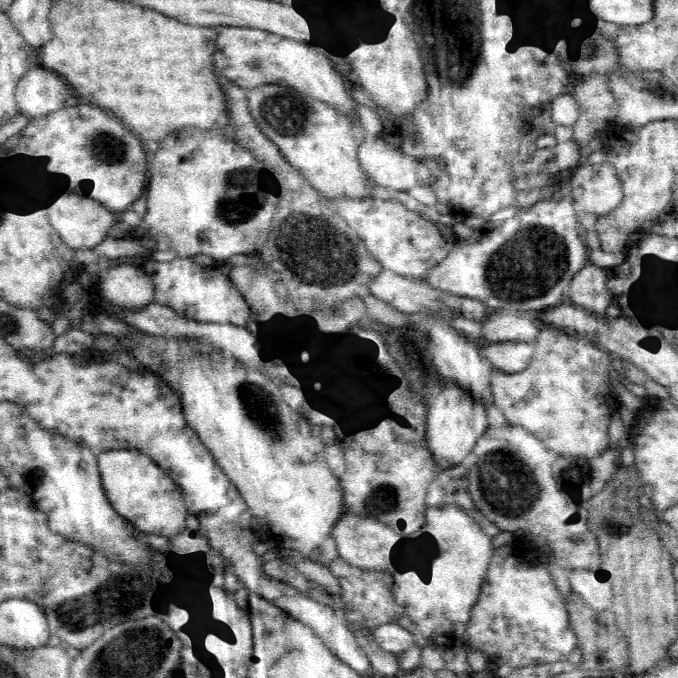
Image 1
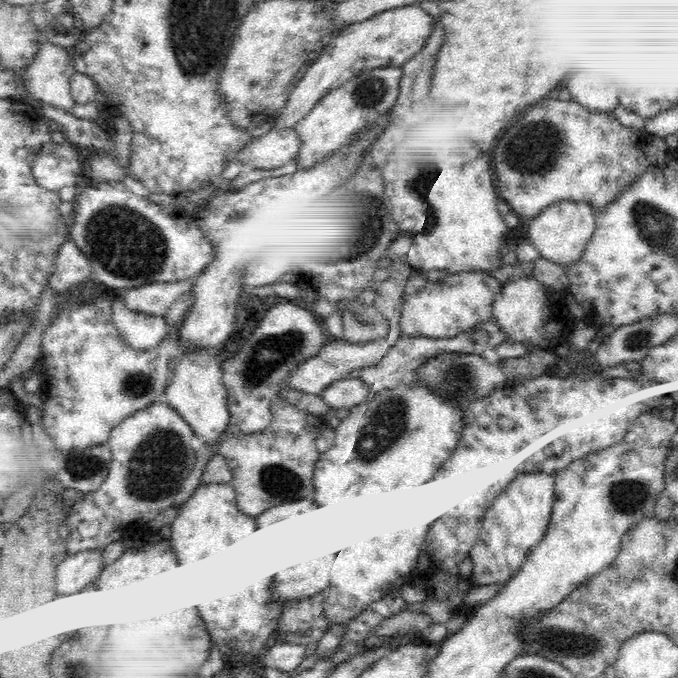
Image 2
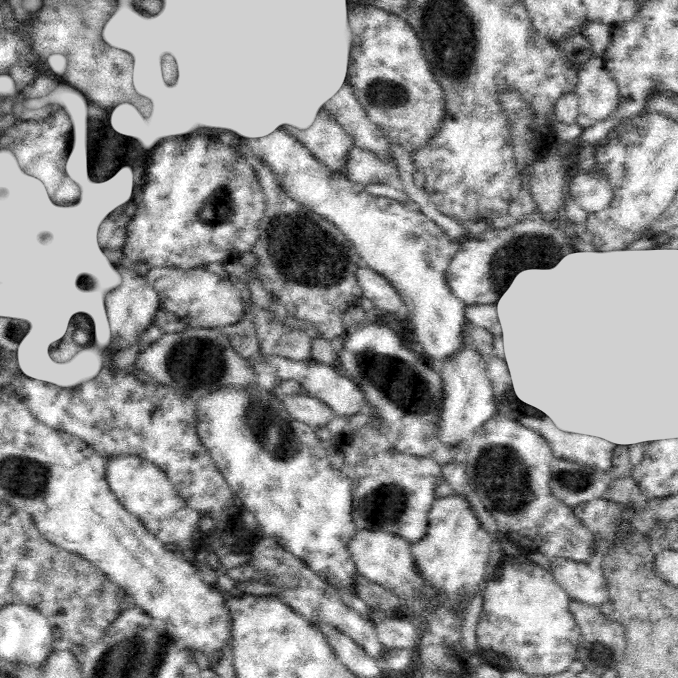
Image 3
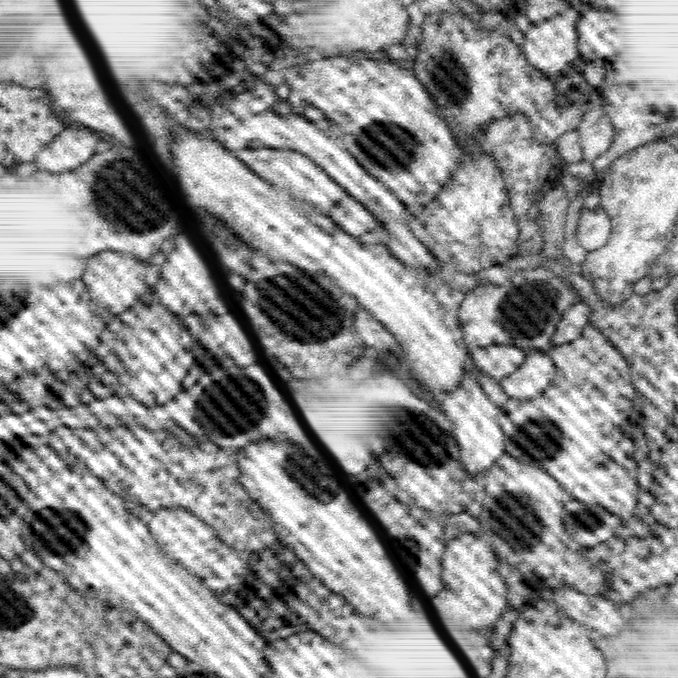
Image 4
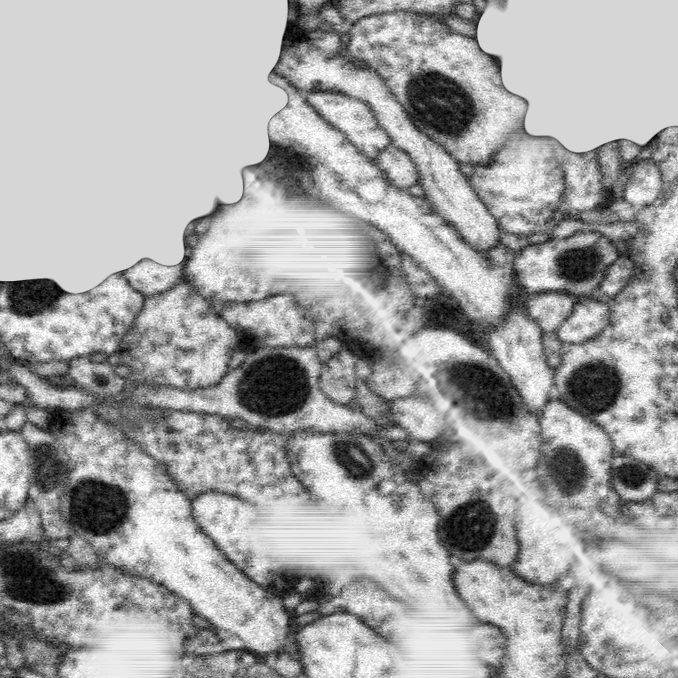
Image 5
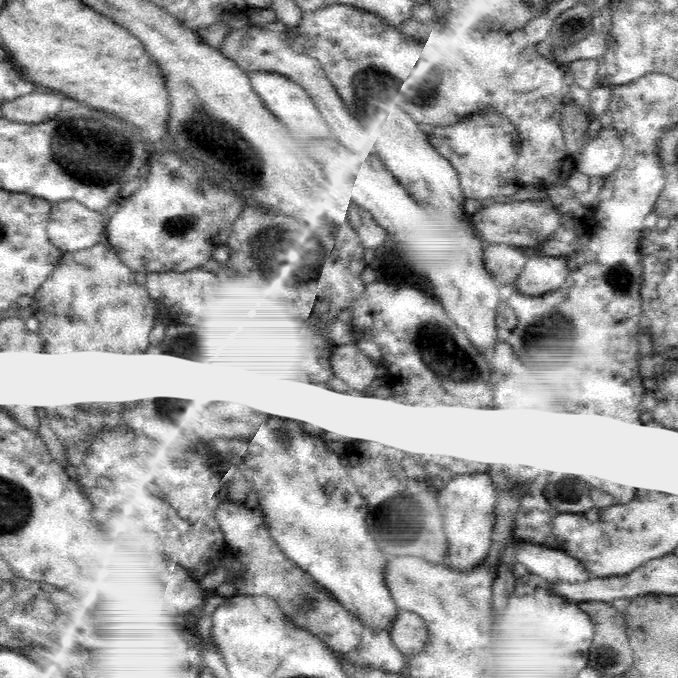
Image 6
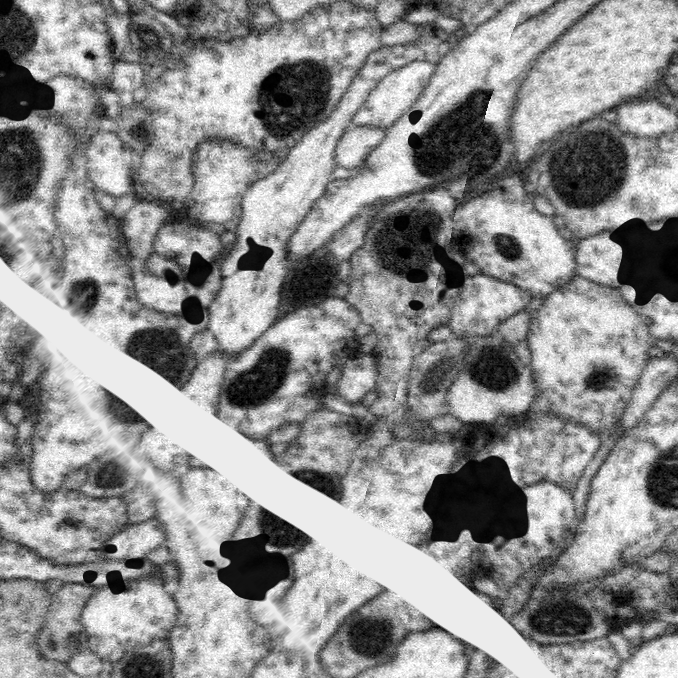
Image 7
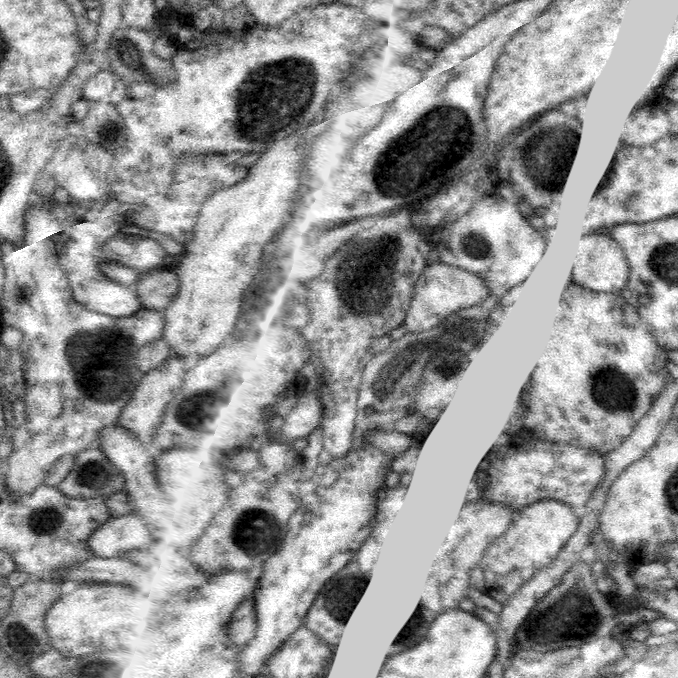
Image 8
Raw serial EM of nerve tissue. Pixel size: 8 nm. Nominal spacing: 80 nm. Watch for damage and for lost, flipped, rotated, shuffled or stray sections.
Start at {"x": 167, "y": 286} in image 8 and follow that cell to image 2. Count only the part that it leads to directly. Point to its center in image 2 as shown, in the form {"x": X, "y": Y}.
{"x": 155, "y": 299}

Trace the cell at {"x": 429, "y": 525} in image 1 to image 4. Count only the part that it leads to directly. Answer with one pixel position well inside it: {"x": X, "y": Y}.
{"x": 473, "y": 600}

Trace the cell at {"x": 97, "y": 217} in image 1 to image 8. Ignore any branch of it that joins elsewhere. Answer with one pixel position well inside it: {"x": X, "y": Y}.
{"x": 597, "y": 263}

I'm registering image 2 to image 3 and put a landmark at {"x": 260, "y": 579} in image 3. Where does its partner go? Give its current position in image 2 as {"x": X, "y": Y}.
{"x": 408, "y": 629}

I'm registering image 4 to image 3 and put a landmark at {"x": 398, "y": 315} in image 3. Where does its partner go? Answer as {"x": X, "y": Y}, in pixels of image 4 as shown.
{"x": 404, "y": 365}

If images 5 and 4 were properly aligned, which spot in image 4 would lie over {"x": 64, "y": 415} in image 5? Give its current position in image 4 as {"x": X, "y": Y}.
{"x": 20, "y": 438}

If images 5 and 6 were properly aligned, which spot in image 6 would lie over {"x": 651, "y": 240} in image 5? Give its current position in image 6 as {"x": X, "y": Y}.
{"x": 608, "y": 209}

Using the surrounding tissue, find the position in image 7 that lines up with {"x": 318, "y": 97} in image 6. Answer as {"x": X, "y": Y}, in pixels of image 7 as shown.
{"x": 363, "y": 90}

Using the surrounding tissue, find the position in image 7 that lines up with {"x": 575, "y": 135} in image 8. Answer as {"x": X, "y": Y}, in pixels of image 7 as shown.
{"x": 612, "y": 145}

